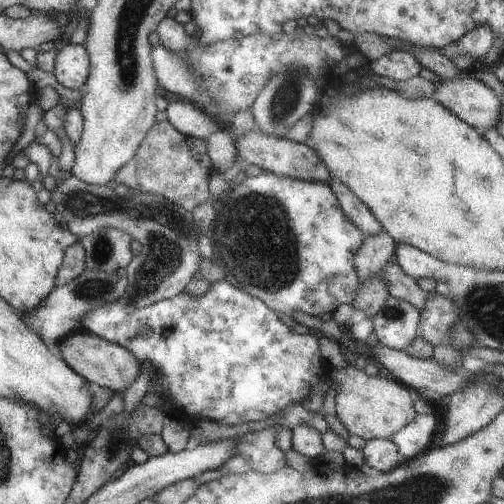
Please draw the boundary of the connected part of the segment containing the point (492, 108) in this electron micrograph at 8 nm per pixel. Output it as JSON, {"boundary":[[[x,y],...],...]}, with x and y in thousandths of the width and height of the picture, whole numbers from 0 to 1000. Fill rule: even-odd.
{"boundary":[[[929,147],[879,159],[865,171],[857,196],[954,262],[984,254],[996,234],[996,198],[984,183]]]}

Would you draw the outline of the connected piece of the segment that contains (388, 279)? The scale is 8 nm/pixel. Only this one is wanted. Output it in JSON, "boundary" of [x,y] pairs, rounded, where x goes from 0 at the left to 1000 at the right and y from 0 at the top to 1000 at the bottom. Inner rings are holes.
{"boundary":[[[788,522],[766,524],[766,536],[758,540],[758,548],[774,575],[774,585],[819,603],[831,617],[839,613],[849,581],[829,567],[825,554],[804,544]]]}

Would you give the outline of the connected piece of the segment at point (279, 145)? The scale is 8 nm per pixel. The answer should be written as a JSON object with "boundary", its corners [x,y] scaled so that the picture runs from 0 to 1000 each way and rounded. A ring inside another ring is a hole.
{"boundary":[[[510,256],[472,270],[464,282],[470,308],[478,310],[492,327],[516,329],[526,341],[548,345],[552,351],[599,357],[599,361],[639,361],[639,365],[655,369],[659,357],[655,343],[647,337],[647,329],[641,329],[639,317],[627,310],[627,302],[609,288],[540,272]]]}

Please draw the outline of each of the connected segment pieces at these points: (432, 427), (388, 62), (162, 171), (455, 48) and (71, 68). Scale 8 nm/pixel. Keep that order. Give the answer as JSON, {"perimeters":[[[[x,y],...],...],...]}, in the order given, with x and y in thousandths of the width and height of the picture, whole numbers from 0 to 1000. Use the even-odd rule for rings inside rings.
{"perimeters":[[[[825,823],[825,829],[776,865],[788,891],[806,911],[827,907],[853,891],[865,865],[869,837],[853,823]]],[[[772,101],[730,127],[736,147],[802,163],[833,147],[837,127],[813,105]]],[[[329,236],[302,248],[266,310],[240,329],[224,357],[234,367],[248,365],[256,373],[254,385],[266,379],[313,385],[381,421],[389,409],[423,395],[413,379],[413,363],[427,337],[411,300],[409,276],[361,266]]],[[[956,48],[956,52],[944,52],[940,60],[933,60],[929,67],[921,67],[905,83],[897,83],[865,103],[885,111],[893,123],[901,123],[901,115],[909,115],[909,111],[937,111],[946,121],[964,113],[964,107],[978,93],[978,85],[976,56]]],[[[131,85],[109,115],[105,147],[131,175],[161,179],[179,143],[175,105],[163,87]]]]}

